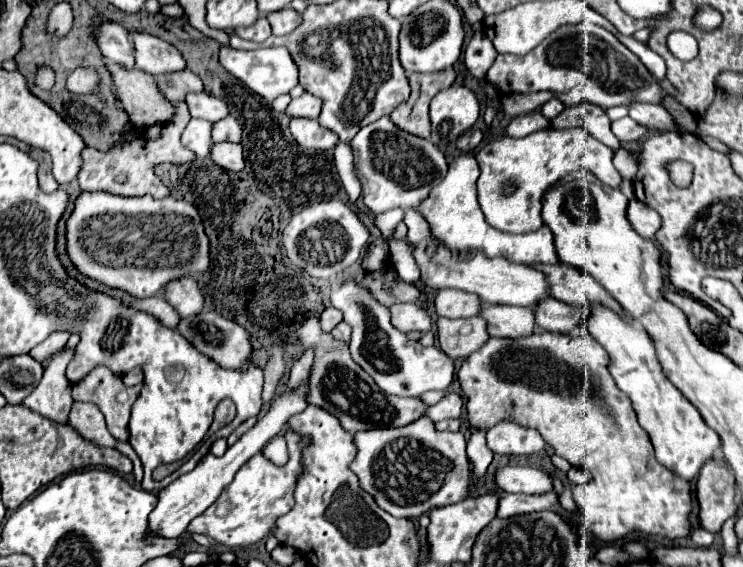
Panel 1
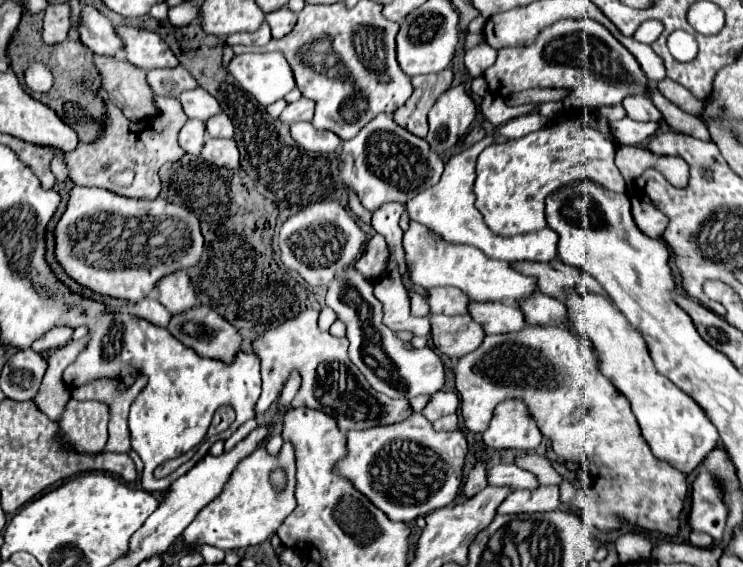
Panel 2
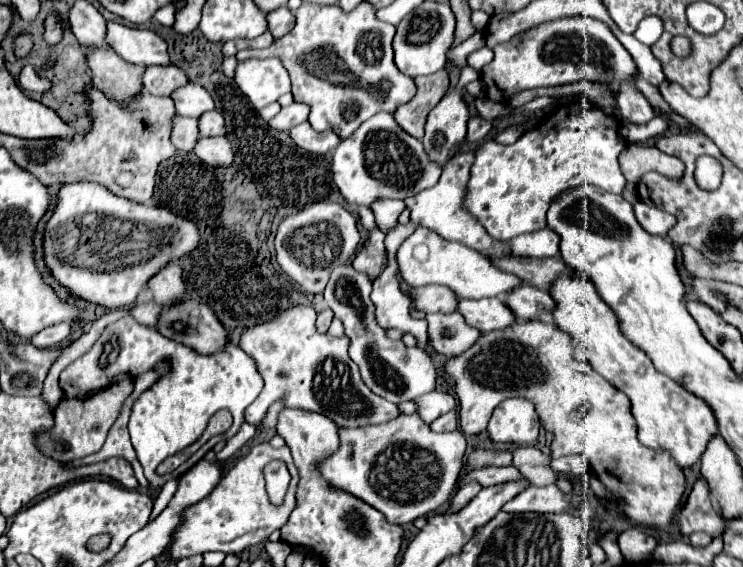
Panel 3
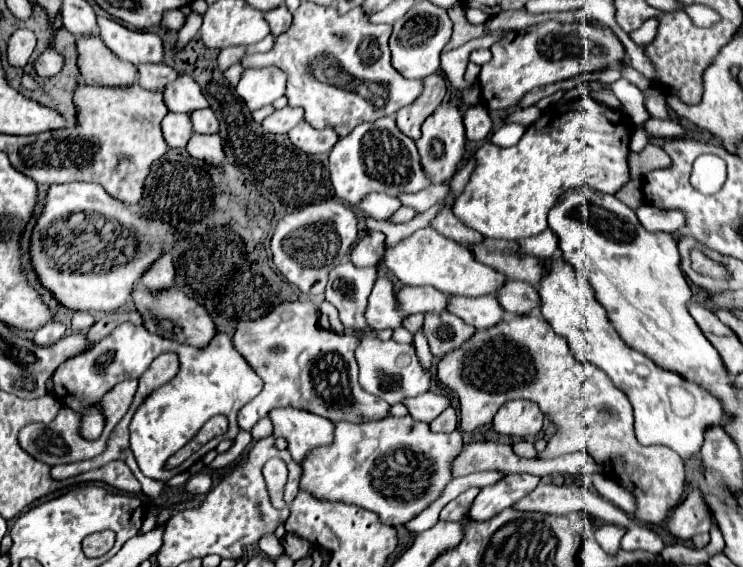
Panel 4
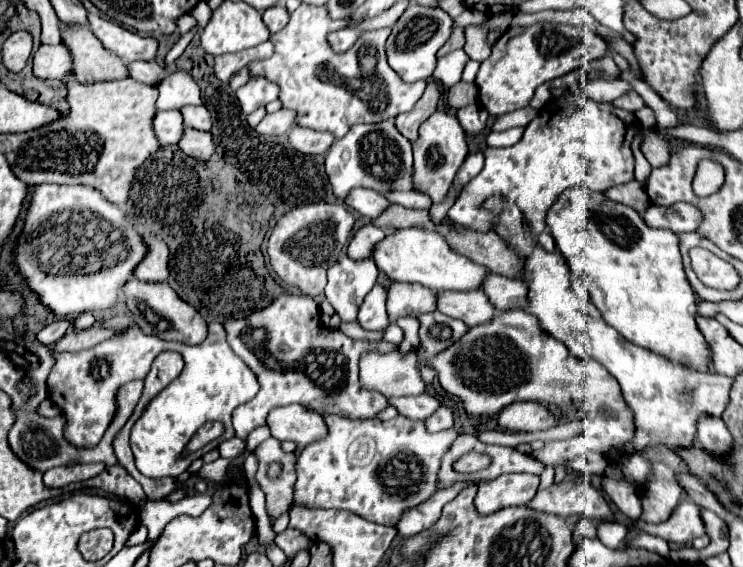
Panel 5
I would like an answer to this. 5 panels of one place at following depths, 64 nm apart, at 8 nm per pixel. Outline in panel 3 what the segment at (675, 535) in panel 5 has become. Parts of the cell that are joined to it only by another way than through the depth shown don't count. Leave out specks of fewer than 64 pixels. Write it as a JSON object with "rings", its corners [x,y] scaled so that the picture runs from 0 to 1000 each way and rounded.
{"rings":[[[945,843],[937,847],[913,917],[915,917],[918,942],[950,938],[958,949],[972,945],[972,938],[977,931],[977,917],[969,910],[969,903],[958,889],[950,847],[945,847]]]}

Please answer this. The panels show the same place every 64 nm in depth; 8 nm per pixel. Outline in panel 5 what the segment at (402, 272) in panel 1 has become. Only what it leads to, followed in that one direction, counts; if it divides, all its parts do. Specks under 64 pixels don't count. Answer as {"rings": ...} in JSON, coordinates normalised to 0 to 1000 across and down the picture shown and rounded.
{"rings":[[[479,332],[479,339],[468,346],[466,360],[498,388],[509,384],[514,374],[520,374],[528,363],[514,342],[501,335],[487,335],[487,332]]]}

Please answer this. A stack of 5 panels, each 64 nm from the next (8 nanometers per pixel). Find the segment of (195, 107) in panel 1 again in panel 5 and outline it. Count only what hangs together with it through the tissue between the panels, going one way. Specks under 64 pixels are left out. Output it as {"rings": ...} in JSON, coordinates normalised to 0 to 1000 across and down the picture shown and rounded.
{"rings":[[[231,127],[231,134],[213,152],[213,159],[215,194],[245,194],[253,183],[272,183],[269,155],[258,134],[253,134],[253,127]]]}

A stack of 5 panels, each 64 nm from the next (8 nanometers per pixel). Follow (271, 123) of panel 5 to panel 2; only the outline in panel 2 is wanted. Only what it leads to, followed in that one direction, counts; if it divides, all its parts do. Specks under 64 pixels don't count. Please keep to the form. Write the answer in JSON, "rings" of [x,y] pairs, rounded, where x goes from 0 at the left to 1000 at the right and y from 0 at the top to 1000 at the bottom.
{"rings":[[[404,173],[401,180],[393,180],[382,190],[377,212],[382,212],[382,219],[396,219],[396,215],[404,215],[404,212],[420,212],[423,190],[425,190],[425,183],[420,176]]]}

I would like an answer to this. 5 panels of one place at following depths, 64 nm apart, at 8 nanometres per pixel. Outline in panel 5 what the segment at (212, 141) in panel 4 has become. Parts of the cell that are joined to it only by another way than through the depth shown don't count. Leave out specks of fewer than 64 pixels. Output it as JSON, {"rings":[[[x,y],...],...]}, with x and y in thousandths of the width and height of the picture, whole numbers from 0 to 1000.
{"rings":[[[250,226],[248,247],[242,247],[242,265],[258,279],[266,282],[283,282],[288,275],[288,243],[280,233],[264,233],[258,226]]]}

